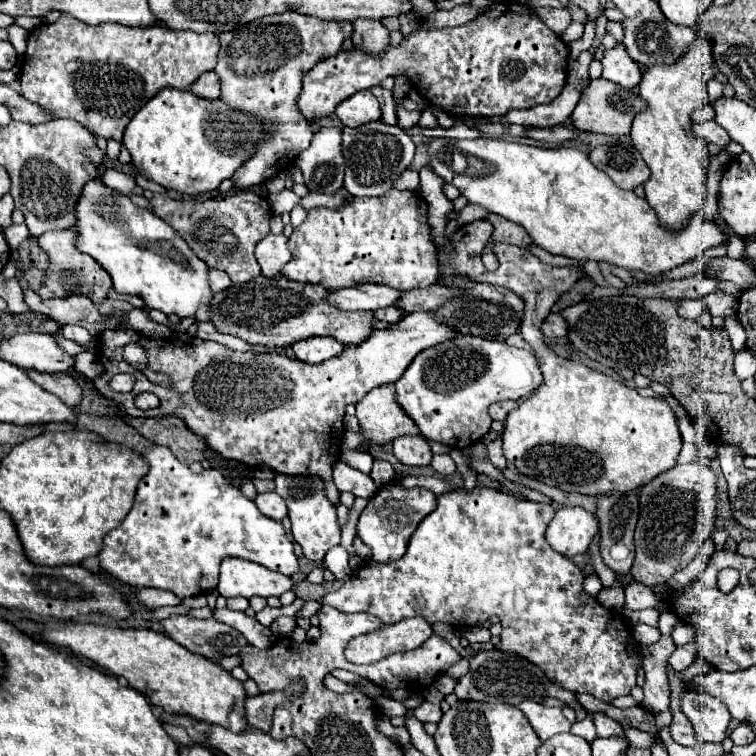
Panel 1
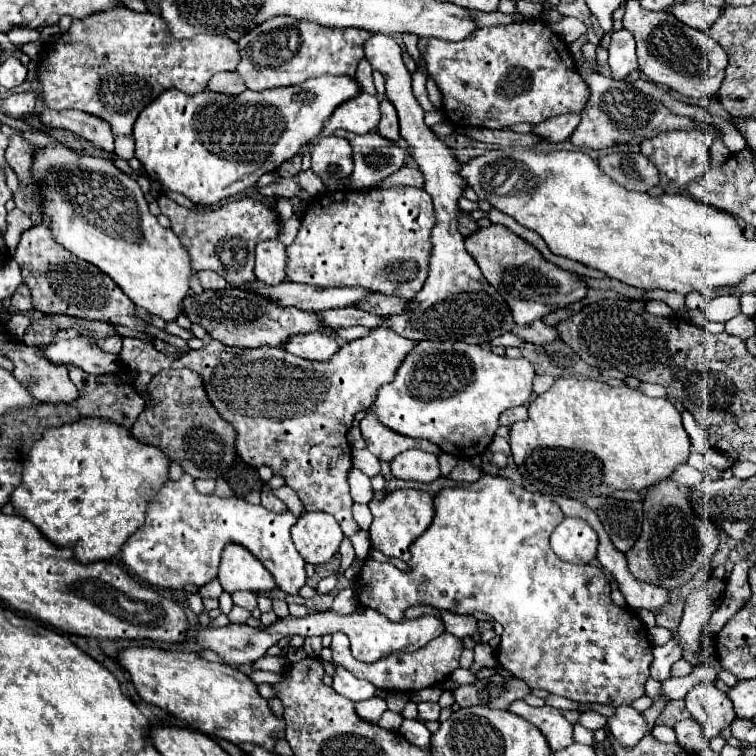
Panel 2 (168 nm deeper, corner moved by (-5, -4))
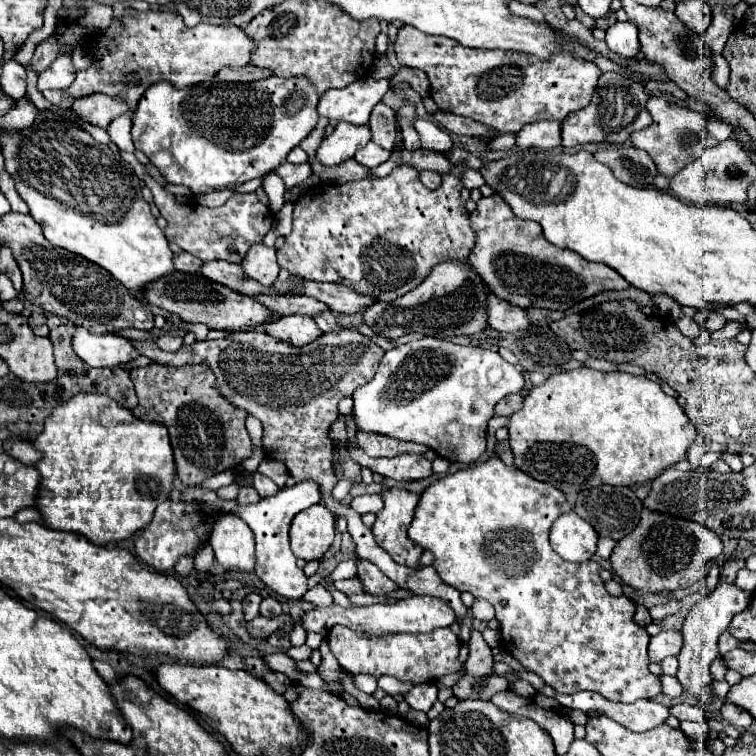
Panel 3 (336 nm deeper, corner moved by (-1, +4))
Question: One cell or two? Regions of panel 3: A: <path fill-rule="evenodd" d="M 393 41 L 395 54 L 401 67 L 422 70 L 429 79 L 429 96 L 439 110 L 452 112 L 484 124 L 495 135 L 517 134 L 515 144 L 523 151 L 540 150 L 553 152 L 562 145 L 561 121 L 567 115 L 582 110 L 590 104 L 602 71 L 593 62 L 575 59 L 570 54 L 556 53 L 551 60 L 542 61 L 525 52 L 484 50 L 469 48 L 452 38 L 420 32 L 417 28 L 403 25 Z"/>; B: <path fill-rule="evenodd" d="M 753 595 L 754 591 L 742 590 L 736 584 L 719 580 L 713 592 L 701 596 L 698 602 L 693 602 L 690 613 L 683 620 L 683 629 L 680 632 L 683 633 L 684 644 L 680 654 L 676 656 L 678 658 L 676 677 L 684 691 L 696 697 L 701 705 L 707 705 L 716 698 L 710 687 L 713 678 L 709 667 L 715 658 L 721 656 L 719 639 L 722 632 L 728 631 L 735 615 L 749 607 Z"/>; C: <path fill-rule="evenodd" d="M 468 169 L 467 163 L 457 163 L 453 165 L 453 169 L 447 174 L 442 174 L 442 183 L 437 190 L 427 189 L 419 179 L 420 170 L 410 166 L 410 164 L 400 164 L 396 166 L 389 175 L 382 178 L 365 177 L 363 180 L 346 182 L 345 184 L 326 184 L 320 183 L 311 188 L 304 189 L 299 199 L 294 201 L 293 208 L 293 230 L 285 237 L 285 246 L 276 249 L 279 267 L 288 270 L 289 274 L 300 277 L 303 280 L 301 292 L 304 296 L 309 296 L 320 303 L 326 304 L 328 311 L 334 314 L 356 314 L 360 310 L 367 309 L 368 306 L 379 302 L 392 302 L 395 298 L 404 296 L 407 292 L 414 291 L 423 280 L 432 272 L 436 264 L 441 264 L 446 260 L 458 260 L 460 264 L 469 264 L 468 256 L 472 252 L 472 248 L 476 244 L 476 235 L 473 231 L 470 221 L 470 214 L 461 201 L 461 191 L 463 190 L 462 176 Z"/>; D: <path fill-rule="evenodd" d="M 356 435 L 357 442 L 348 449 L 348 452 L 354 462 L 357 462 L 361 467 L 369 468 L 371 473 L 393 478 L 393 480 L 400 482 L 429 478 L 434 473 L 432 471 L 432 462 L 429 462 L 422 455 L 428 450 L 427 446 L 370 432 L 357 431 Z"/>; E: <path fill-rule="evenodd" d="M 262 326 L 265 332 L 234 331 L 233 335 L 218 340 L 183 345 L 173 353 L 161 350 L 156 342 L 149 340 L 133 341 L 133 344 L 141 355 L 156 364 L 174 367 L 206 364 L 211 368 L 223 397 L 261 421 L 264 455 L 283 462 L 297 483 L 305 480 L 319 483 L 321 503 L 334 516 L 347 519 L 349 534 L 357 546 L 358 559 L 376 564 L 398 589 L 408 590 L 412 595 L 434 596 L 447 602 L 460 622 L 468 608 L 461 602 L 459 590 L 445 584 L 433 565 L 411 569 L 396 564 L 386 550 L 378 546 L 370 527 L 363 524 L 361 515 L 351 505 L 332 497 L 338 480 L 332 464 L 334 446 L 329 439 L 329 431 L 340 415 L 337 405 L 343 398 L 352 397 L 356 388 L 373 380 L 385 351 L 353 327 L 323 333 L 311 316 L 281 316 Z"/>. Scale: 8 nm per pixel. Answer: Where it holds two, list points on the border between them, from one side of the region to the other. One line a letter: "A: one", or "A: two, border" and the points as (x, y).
A: two, border (560, 121), (540, 119), (533, 123), (527, 123), (516, 133)
B: one
C: two, border (303, 281), (308, 279), (342, 283), (352, 287), (359, 293), (369, 295), (375, 300)
D: two, border (355, 444), (371, 456), (392, 457), (400, 453), (421, 454)
E: two, border (264, 332), (294, 345), (308, 343), (323, 333)

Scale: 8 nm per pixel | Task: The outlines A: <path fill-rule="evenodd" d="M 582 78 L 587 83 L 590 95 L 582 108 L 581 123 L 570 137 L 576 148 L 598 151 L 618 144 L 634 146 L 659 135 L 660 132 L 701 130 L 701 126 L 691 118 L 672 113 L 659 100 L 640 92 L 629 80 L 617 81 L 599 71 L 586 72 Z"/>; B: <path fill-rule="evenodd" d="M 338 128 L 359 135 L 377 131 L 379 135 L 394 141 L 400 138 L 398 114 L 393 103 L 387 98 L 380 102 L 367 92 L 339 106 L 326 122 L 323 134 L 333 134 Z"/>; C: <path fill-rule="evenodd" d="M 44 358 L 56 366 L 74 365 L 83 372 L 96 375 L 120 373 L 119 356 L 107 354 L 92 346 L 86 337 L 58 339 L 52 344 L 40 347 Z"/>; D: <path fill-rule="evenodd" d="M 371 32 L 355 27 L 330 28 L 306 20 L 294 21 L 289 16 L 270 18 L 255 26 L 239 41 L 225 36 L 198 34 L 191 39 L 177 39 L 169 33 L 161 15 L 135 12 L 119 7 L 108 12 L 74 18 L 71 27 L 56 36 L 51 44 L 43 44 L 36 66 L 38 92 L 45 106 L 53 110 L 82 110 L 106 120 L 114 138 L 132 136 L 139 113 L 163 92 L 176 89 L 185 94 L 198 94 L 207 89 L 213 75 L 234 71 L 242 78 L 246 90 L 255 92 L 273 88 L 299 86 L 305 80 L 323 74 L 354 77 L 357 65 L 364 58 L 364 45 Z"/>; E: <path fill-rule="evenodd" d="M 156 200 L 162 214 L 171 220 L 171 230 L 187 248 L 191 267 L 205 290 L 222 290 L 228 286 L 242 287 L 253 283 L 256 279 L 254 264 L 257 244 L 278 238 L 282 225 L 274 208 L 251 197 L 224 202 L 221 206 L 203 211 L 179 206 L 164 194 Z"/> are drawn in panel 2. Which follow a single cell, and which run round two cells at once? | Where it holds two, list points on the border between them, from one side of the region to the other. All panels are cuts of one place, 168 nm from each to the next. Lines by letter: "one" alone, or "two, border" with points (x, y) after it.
A: one
B: two, border (380, 102), (380, 118), (376, 130)
C: one
D: two, border (237, 41), (239, 59), (235, 70)
E: two, border (196, 271), (212, 269), (229, 285)

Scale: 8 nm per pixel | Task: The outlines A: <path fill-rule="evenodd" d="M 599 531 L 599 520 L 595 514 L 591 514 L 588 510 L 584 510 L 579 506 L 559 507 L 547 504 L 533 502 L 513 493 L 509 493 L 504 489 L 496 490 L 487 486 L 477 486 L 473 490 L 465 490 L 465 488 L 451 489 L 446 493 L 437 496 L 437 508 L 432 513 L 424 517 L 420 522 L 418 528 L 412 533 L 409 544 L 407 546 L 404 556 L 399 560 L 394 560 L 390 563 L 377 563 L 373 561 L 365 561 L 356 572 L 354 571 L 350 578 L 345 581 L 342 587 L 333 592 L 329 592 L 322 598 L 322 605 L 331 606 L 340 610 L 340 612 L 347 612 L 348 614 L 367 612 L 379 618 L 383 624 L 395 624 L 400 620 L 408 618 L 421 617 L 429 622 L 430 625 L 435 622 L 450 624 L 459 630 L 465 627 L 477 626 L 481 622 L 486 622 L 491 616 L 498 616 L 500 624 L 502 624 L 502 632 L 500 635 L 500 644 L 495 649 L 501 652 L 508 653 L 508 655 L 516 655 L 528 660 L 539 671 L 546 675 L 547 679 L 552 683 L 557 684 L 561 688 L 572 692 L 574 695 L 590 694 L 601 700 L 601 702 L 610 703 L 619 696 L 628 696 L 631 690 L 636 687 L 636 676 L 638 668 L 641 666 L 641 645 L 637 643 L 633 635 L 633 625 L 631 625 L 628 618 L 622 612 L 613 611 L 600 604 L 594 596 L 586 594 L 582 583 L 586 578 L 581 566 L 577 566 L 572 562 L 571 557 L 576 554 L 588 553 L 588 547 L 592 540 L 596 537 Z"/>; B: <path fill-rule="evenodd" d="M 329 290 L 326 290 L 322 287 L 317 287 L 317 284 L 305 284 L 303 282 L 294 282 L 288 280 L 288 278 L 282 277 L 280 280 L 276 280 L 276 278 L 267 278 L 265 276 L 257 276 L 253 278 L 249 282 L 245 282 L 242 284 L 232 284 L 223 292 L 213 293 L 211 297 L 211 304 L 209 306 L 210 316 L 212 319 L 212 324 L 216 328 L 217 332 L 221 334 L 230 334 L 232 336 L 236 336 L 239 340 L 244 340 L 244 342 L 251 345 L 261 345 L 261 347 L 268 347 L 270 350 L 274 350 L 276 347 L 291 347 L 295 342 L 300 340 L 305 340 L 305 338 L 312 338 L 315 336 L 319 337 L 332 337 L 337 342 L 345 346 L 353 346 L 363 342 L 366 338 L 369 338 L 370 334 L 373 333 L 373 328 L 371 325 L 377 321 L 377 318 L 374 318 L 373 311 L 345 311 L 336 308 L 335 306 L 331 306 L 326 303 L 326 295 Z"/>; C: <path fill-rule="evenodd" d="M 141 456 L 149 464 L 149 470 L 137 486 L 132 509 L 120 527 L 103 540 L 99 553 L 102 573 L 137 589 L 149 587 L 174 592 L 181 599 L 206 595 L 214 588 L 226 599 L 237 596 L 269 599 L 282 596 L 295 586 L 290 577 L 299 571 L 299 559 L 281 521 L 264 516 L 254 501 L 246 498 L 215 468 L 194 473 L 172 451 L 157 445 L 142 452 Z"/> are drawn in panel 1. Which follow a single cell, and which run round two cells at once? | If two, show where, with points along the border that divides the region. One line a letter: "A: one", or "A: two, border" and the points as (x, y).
A: two, border (557, 506), (555, 514), (545, 527), (545, 540), (553, 549), (570, 557)
B: one
C: two, border (289, 577), (255, 561), (227, 556), (219, 563), (217, 587)

